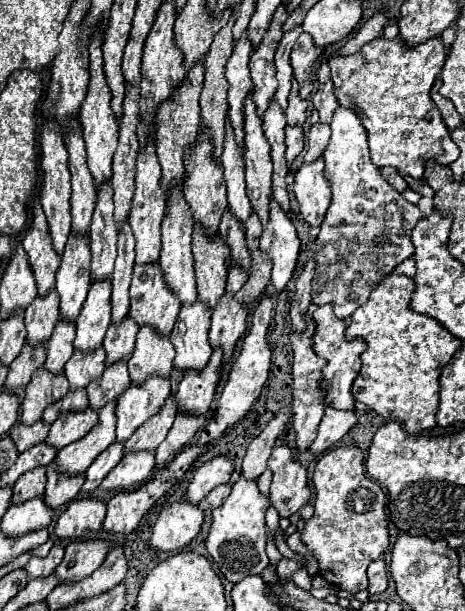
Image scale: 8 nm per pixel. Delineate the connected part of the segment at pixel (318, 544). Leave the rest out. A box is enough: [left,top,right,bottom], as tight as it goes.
[301,445,389,593]

